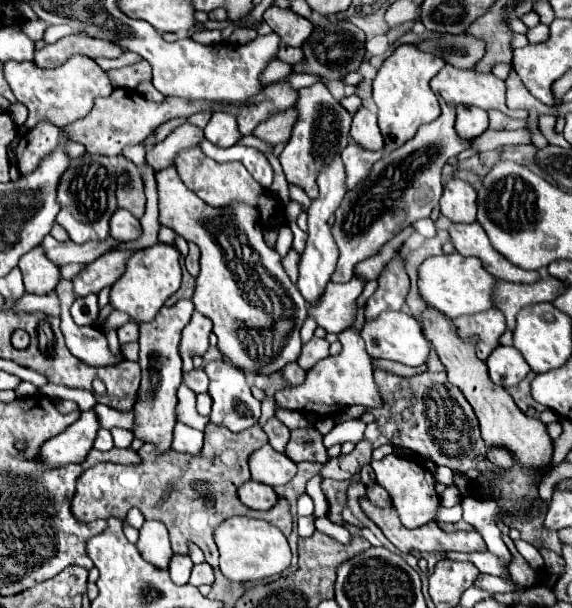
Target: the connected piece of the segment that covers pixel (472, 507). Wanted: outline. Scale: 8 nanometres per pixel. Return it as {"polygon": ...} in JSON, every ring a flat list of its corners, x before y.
{"polygon":[[468,496,468,498,462,500,462,510,464,510,462,520,472,524,482,534,482,538,484,538,484,542,488,546,488,552,492,552,496,558,500,558,504,562,502,580,508,586,512,586,514,592,524,592,526,586,514,582,512,576,510,576,510,564,512,564,514,556,510,554,508,546,504,544,502,534,500,534,496,522,490,520,490,514,496,514,496,502,482,502,482,500,476,500,476,498]]}

